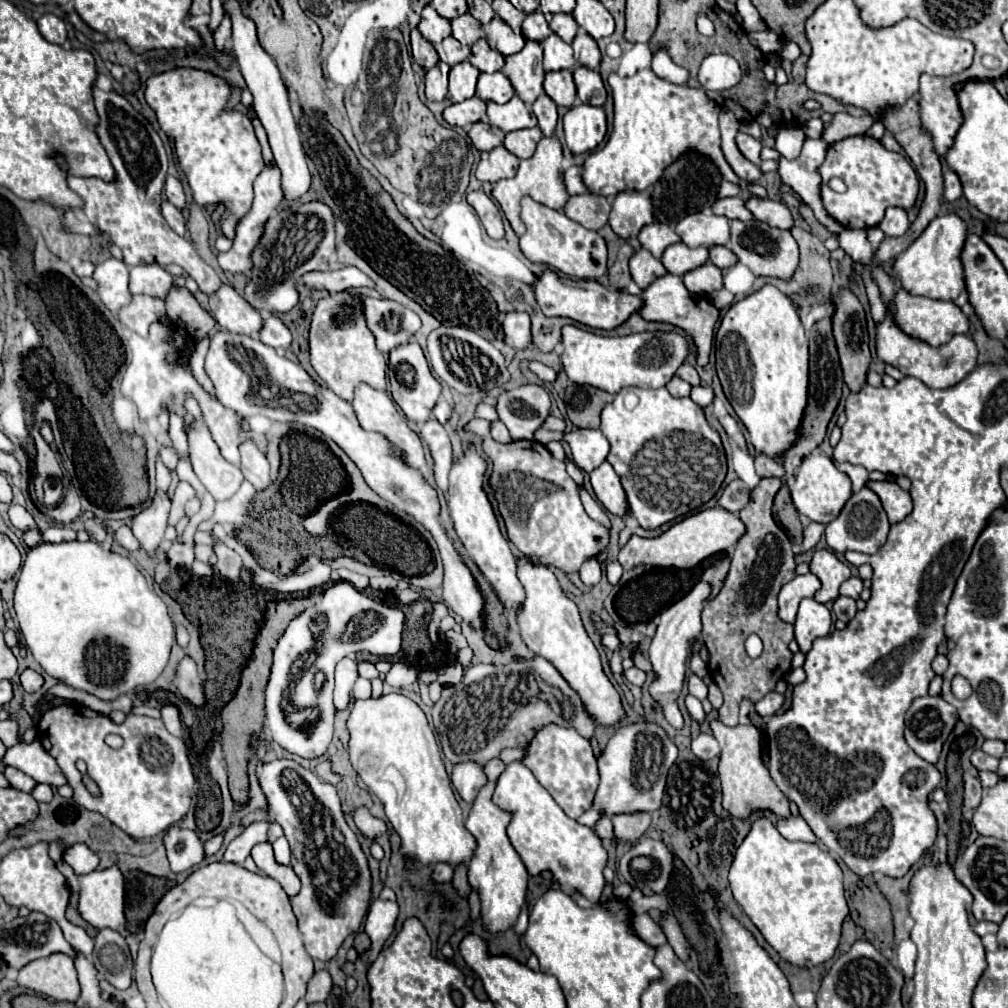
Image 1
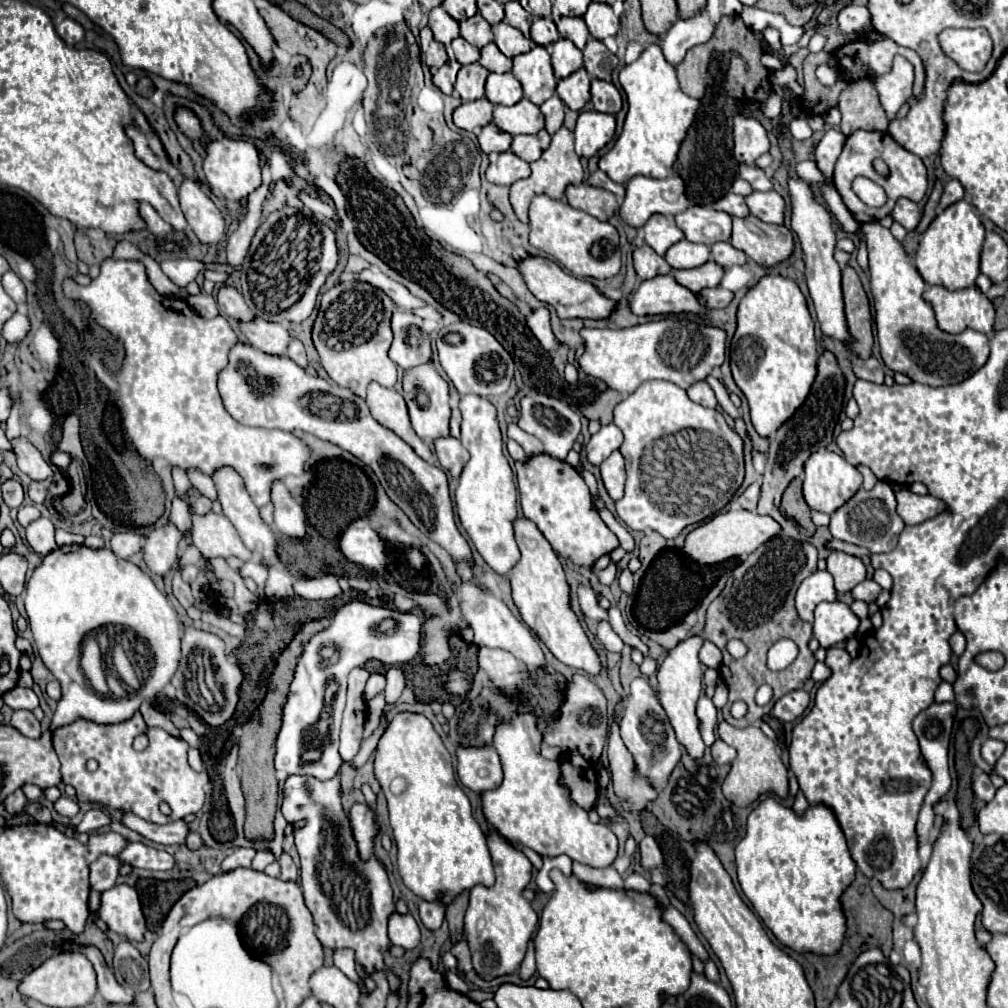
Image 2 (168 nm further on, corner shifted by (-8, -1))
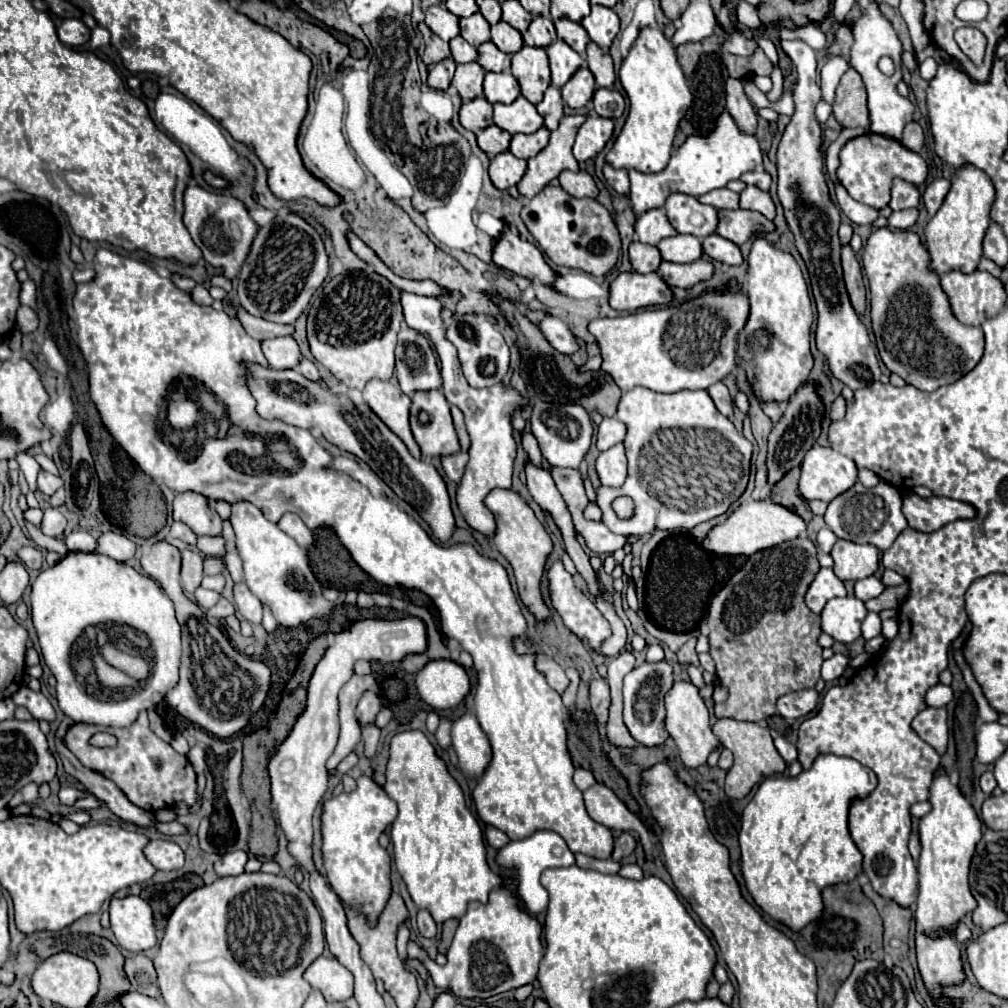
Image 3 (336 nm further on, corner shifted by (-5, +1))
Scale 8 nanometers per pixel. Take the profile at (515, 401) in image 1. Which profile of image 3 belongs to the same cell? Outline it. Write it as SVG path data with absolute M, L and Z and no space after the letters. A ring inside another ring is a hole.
M535 402L531 406L531 432L539 440L539 448L543 458L551 466L563 468L579 468L583 456L587 454L593 438L593 424L589 414L577 404L549 404L549 402ZM579 422L579 426L577 426Z

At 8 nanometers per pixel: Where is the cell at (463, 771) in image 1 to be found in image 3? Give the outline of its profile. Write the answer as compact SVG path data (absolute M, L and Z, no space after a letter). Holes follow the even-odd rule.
M463 714L453 722L453 748L459 758L459 768L467 778L481 778L485 764L491 760L491 746L473 714Z

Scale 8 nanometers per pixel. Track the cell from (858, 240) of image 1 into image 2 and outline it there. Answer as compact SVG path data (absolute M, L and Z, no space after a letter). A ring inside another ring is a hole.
M880 222L862 226L870 258L870 290L876 310L876 334L884 364L892 372L902 372L914 382L926 386L950 386L970 378L988 360L988 336L976 330L948 334L938 328L934 308L922 298L926 282L914 266L912 256L904 250L892 232Z

